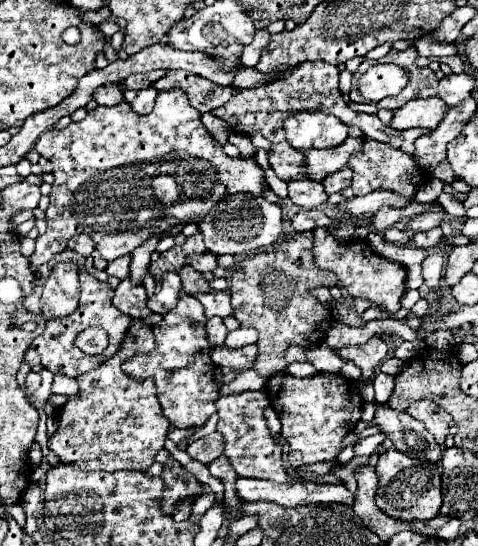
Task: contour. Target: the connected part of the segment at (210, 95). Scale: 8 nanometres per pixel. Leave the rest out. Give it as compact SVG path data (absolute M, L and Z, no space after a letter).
M168 71L162 79L152 83L152 87L158 91L168 91L172 87L184 91L190 99L190 105L194 105L194 109L198 109L200 113L210 113L236 93L232 87L214 85L212 81L206 81L188 71Z

